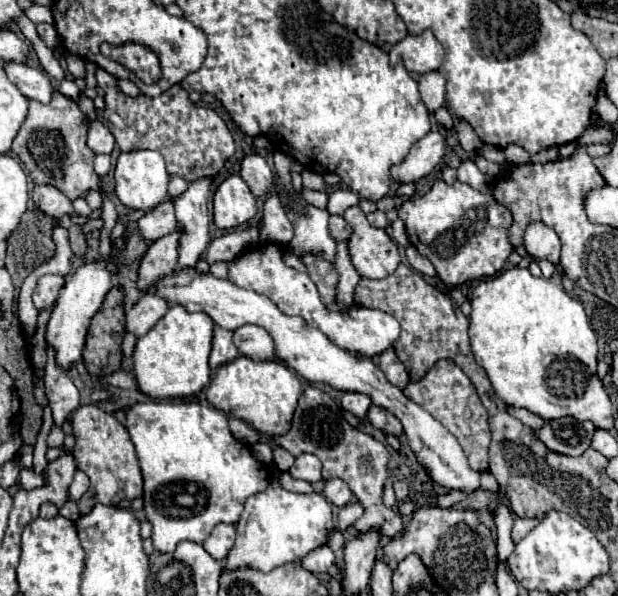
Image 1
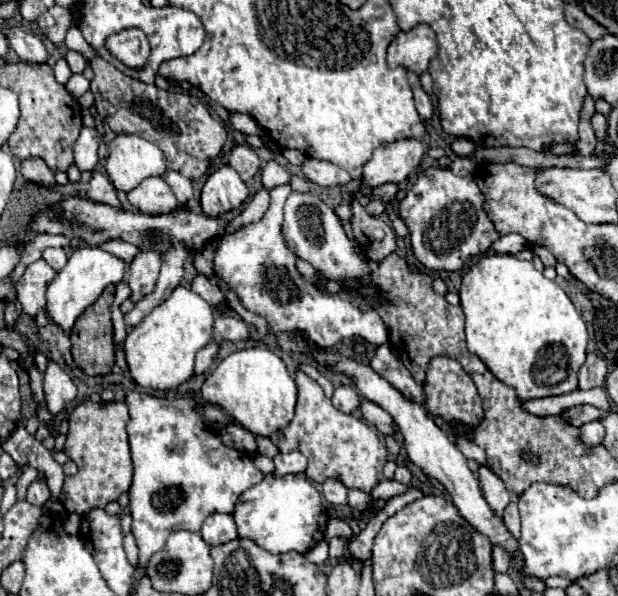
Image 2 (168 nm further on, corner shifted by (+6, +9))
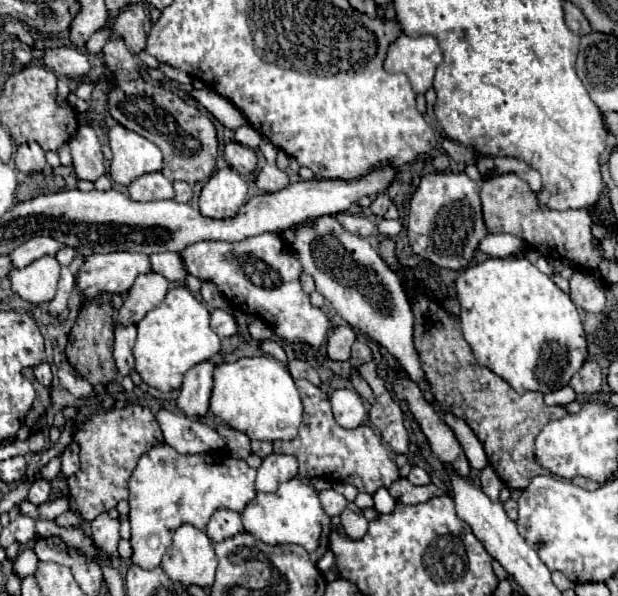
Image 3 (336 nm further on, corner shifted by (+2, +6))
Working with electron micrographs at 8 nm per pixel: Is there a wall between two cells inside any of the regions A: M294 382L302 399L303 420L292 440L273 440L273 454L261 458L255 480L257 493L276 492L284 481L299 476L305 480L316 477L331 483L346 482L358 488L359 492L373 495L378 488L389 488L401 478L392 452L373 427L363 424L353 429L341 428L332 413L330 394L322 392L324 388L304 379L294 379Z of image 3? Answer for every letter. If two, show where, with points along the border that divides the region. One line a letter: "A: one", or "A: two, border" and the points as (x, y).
A: two, border (273, 453), (293, 455), (297, 459), (298, 475)

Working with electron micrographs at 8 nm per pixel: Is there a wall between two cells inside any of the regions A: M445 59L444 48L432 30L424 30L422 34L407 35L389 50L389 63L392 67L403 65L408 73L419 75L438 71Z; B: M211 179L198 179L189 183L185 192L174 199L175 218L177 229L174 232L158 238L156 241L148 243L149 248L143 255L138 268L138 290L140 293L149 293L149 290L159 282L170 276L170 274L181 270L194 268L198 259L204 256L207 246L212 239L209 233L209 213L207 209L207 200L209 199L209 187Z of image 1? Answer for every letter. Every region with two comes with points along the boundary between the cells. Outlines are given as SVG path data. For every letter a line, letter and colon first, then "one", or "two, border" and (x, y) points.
A: one
B: two, border (177, 228), (179, 237), (177, 239), (178, 255), (174, 266), (175, 270)

